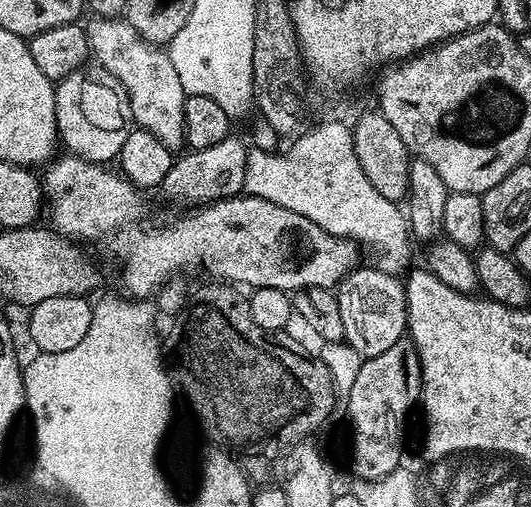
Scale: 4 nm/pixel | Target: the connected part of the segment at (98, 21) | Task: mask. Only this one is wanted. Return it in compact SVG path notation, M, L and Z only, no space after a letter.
M100 16L85 25L93 59L108 70L124 86L131 102L133 123L148 130L172 150L183 147L186 139L184 106L186 91L180 86L180 78L172 67L169 51L149 44L124 18Z

